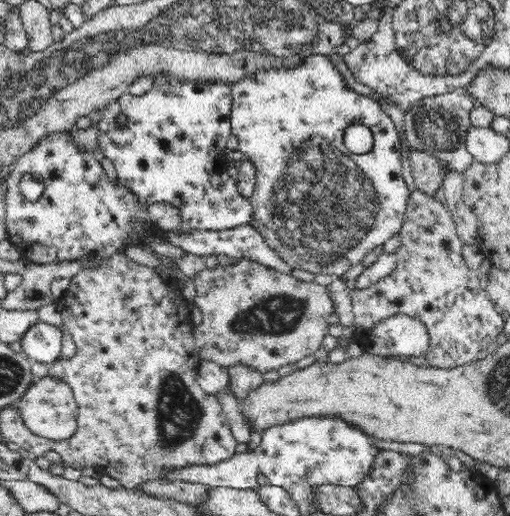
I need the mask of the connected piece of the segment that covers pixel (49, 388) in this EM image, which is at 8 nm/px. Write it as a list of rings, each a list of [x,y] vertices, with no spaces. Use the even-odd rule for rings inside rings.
[[[46,376],[33,383],[16,402],[16,408],[26,427],[34,435],[52,441],[64,441],[77,432],[77,401],[74,399],[72,388],[62,380]]]

